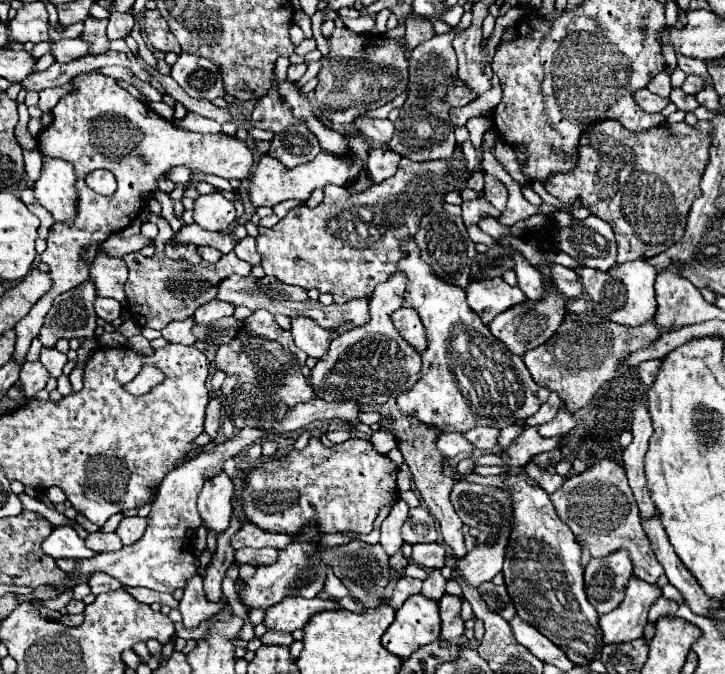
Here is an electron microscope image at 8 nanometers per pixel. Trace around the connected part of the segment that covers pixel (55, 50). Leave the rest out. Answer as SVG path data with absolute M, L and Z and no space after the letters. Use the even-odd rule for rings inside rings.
M81 38L73 40L49 40L51 44L51 54L55 56L55 62L69 62L79 56L87 54L87 44Z

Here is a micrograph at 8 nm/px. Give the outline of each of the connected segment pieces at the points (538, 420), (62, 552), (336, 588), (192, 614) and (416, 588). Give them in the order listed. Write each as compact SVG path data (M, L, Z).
M551 392L549 394L549 400L545 402L545 404L541 404L541 408L531 416L531 418L527 418L527 424L529 426L539 426L539 424L547 424L549 420L553 420L553 416L557 414L557 408L561 406L561 398L555 394L555 392Z
M71 526L53 528L51 536L43 542L43 552L53 558L73 558L73 560L85 560L97 556L97 552L87 548Z
M331 568L328 570L329 575L326 578L323 592L328 593L335 598L342 598L349 595L349 590L343 585L340 579L338 579Z
M195 574L185 584L185 594L181 598L179 612L183 614L183 624L187 628L193 628L193 626L199 626L199 622L215 616L226 604L225 596L218 603L209 602L205 596L205 590L203 590L203 578L199 574Z
M399 578L393 590L393 598L391 598L391 606L397 610L403 600L407 600L409 596L421 592L421 580L419 578Z

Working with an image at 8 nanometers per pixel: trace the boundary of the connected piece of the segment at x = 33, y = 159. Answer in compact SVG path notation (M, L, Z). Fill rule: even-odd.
M23 150L25 170L27 170L27 186L33 186L33 180L41 172L41 154L37 150Z

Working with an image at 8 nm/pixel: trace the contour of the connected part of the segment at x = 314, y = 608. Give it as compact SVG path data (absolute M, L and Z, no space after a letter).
M289 596L289 600L281 600L281 604L267 608L265 624L275 630L295 632L297 628L303 628L311 620L311 616L323 610L341 610L341 606L335 600L323 600L319 596L309 600Z

